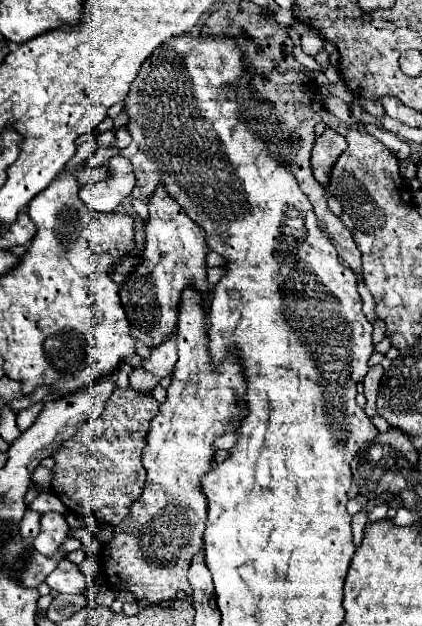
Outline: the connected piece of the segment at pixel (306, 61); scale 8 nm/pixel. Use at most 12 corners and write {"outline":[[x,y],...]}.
{"outline":[[294,46],[294,57],[303,67],[321,71],[315,58]]}

